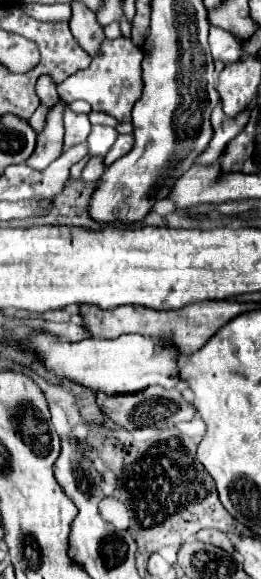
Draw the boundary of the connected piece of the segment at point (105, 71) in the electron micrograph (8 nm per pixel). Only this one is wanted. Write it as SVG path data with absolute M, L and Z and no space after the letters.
M121 36L115 40L105 40L101 44L101 52L93 58L87 70L75 72L57 86L59 98L65 100L67 104L71 104L73 100L85 100L91 104L95 112L111 114L119 122L131 122L131 110L143 94L141 60L143 60L143 48L133 46L129 38Z

